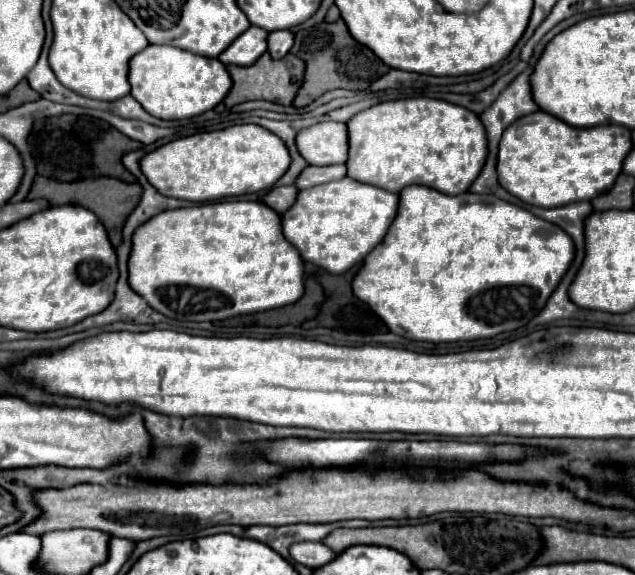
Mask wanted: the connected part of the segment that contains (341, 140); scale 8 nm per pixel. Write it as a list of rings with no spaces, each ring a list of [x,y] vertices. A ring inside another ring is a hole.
[[[317,123],[297,133],[297,149],[309,165],[345,163],[347,159],[347,125],[345,123]]]

